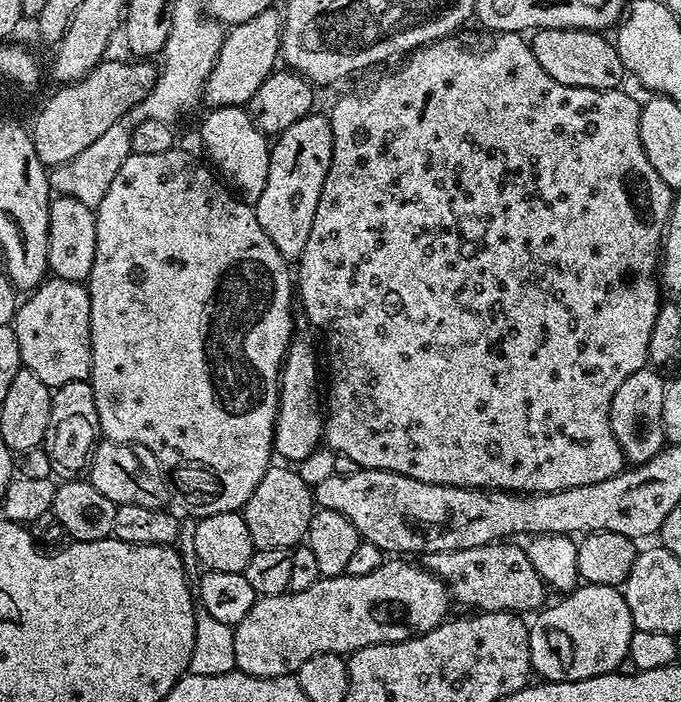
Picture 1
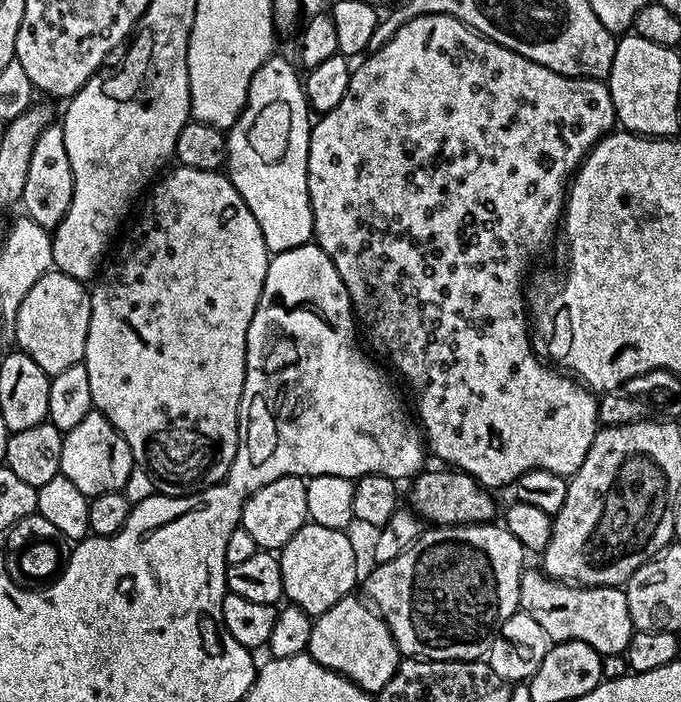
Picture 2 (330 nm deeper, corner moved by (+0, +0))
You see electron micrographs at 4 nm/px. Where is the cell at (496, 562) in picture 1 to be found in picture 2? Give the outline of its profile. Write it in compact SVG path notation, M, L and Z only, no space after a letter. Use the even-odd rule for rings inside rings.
M525 567L520 579L520 608L542 626L549 641L581 640L600 653L601 657L627 653L634 631L630 622L630 606L626 606L623 587L586 588L553 580L539 567Z

